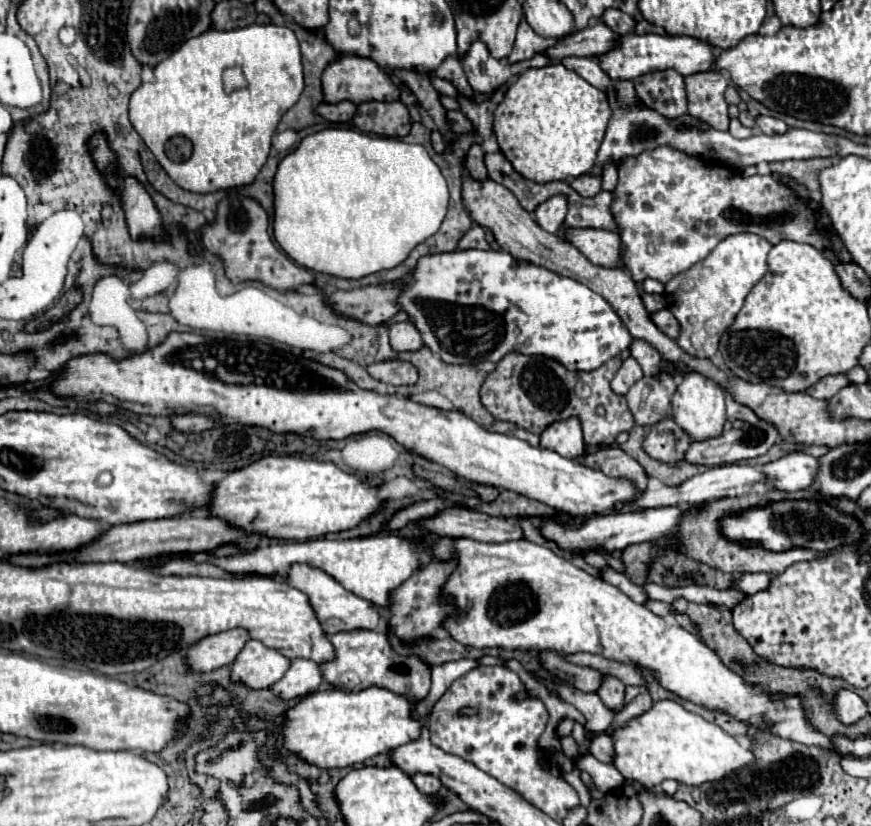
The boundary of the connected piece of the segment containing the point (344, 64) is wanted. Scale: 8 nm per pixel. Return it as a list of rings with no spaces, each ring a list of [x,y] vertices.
[[[340,55],[336,61],[332,61],[324,69],[322,93],[324,93],[326,103],[352,101],[356,105],[364,103],[364,101],[396,101],[400,97],[400,89],[388,73],[384,73],[374,61],[370,61],[366,57],[356,57],[356,55]]]

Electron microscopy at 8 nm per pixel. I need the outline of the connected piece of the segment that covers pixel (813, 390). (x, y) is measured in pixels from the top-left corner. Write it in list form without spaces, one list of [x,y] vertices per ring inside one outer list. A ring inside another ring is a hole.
[[[832,375],[832,377],[824,377],[818,383],[814,383],[806,393],[816,397],[816,399],[830,399],[834,397],[844,385],[848,385],[850,381],[844,375]]]

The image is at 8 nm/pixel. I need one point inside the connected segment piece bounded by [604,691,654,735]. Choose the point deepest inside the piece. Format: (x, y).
(642, 703)

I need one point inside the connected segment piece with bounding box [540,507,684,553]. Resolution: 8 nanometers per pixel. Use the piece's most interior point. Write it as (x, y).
(613, 532)

